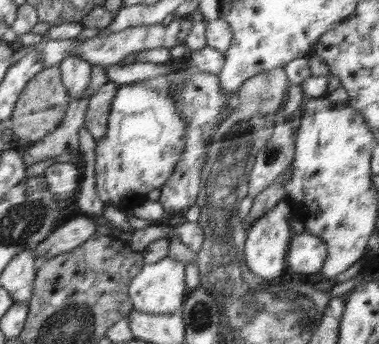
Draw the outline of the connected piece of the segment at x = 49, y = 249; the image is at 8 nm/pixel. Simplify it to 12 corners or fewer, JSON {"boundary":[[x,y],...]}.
{"boundary":[[82,215],[61,223],[34,247],[37,257],[73,250],[94,236],[102,219]]}

